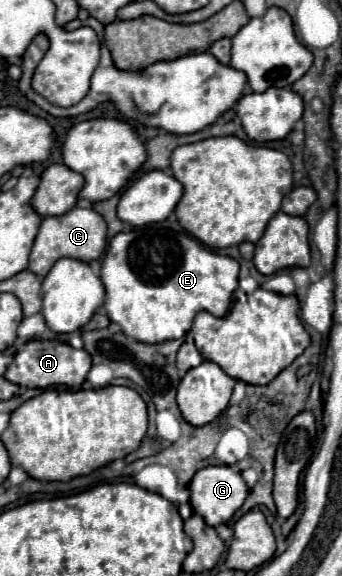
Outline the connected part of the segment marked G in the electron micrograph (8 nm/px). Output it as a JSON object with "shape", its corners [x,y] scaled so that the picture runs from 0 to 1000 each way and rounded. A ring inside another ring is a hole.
{"shape":[[[617,807],[617,811],[582,814],[553,839],[553,852],[558,852],[564,887],[576,894],[588,894],[599,901],[599,908],[617,915],[664,908],[728,859],[728,849],[722,849],[705,821],[670,807]]]}

